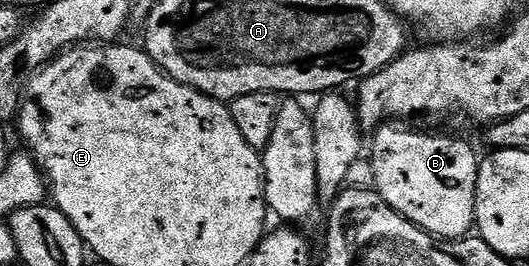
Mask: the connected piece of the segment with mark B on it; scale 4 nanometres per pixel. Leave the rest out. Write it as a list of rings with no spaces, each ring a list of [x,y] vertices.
[[[397,125],[376,128],[371,162],[375,169],[373,187],[392,211],[411,220],[441,241],[466,238],[474,230],[477,214],[477,168],[479,155],[465,139],[420,135],[400,131]]]

